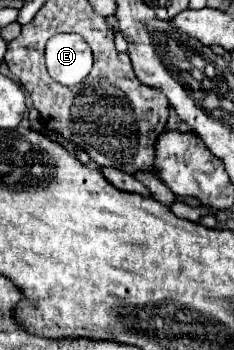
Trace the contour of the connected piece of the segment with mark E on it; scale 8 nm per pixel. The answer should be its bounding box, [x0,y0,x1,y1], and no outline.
[46,34,92,86]

